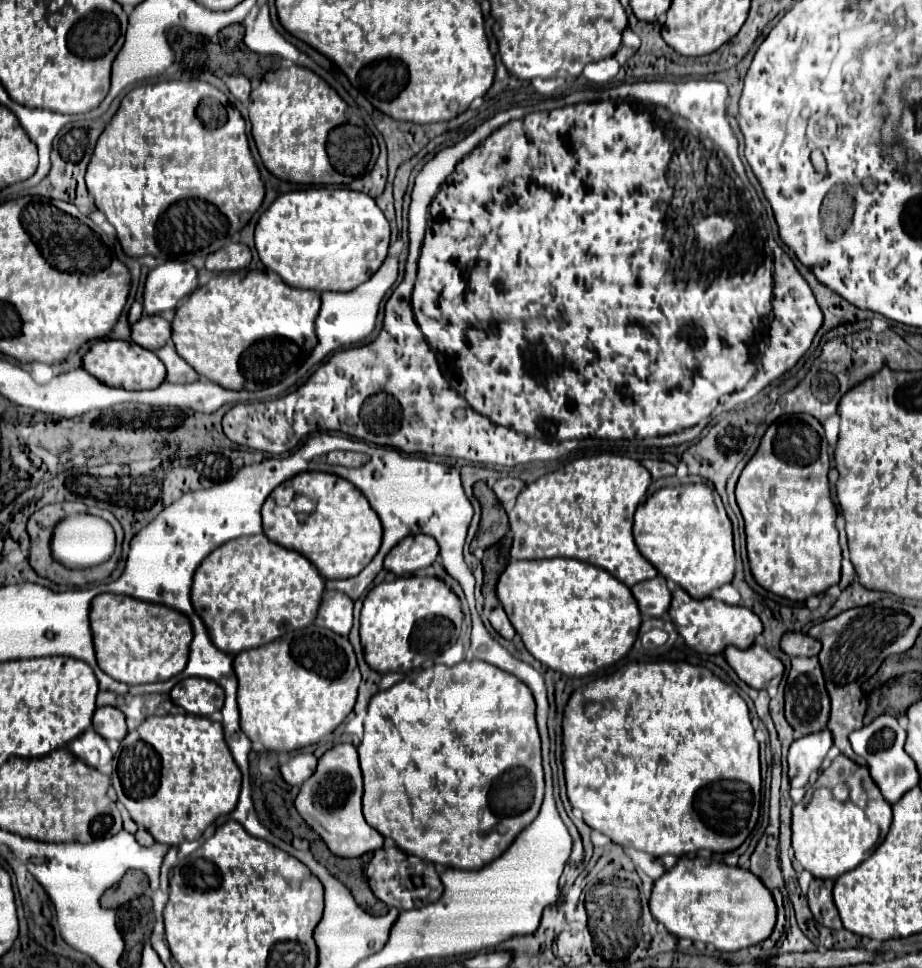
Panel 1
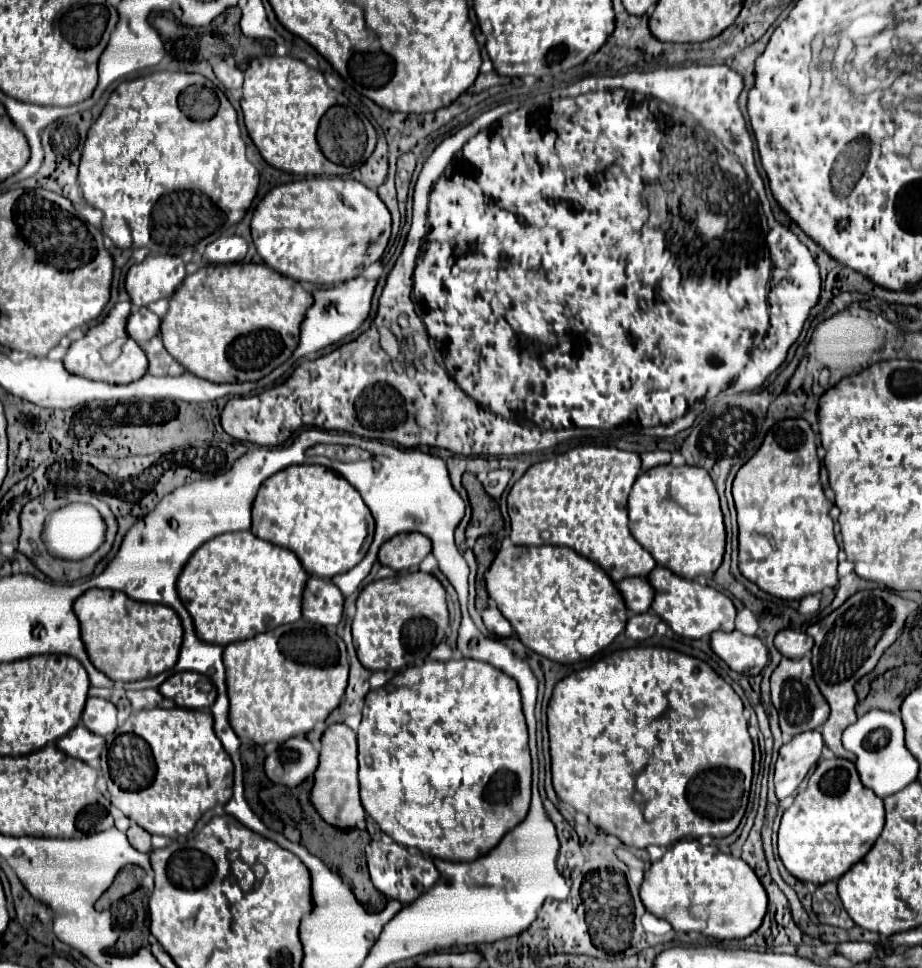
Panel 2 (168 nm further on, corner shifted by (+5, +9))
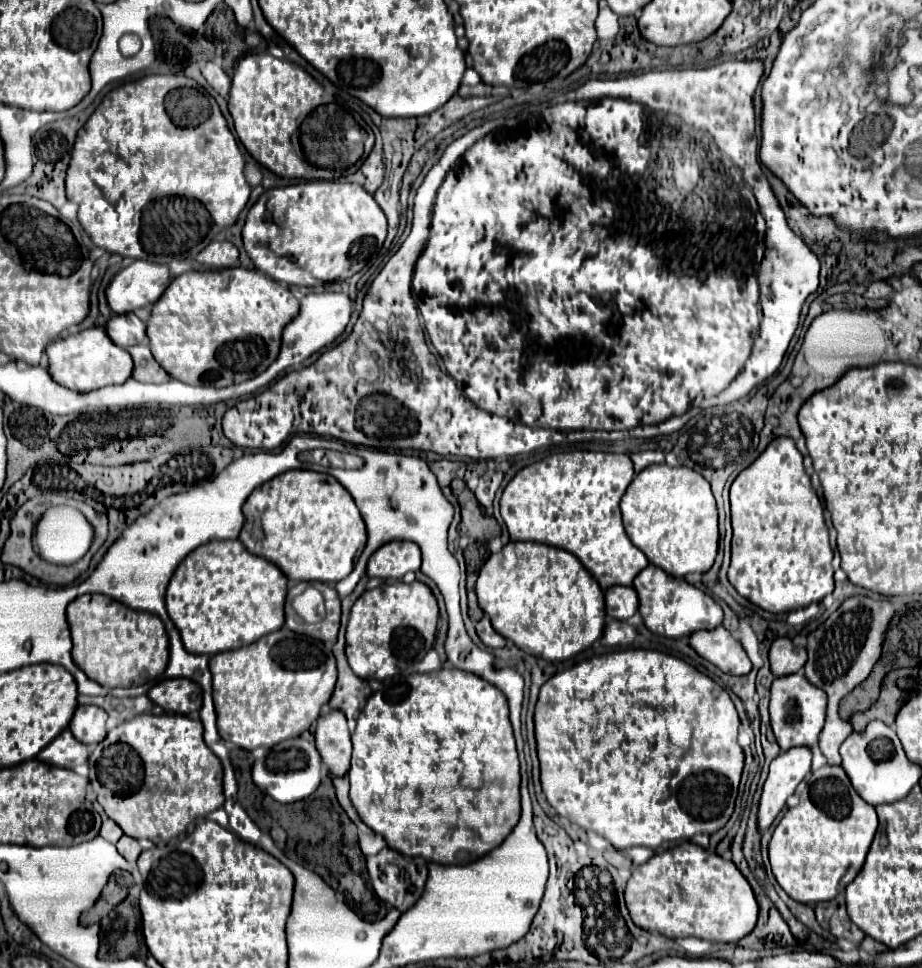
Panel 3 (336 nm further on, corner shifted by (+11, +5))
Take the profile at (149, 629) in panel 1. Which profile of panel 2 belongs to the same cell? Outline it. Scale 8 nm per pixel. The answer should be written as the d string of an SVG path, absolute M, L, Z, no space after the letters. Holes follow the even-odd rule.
M93 588L75 600L73 612L81 622L81 640L91 664L111 680L135 682L157 676L175 666L183 628L179 616L169 606L135 602L123 592Z

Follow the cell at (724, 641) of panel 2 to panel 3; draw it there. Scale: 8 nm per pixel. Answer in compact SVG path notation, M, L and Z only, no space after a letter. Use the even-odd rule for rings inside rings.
M715 628L713 632L697 632L689 638L689 644L699 656L715 664L725 674L745 676L751 672L751 660L743 650L741 642L735 640L725 628Z

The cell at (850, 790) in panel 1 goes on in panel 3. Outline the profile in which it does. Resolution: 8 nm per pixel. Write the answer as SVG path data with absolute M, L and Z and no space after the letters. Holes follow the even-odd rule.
M841 766L815 770L795 808L789 808L769 842L771 870L779 886L797 902L817 904L831 900L861 870L871 840L877 832L877 814L853 790Z

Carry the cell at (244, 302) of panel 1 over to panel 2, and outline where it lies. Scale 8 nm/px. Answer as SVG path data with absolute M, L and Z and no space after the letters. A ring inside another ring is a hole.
M217 264L189 274L169 300L169 310L161 318L161 338L167 352L191 374L211 382L261 380L271 370L291 358L299 342L299 326L313 296L301 282L275 272L265 264Z

